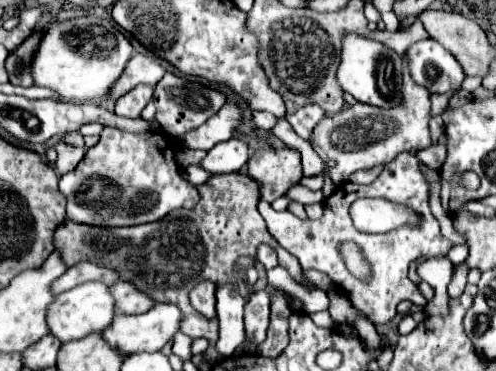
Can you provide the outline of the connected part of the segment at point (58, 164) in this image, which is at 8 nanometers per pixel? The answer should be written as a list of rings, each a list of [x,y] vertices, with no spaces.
[[[59,141],[55,145],[57,149],[57,161],[55,161],[55,169],[57,173],[69,173],[71,169],[77,167],[77,163],[83,159],[83,155],[87,153],[87,149],[81,149],[81,147],[71,147],[71,143],[63,143]]]

